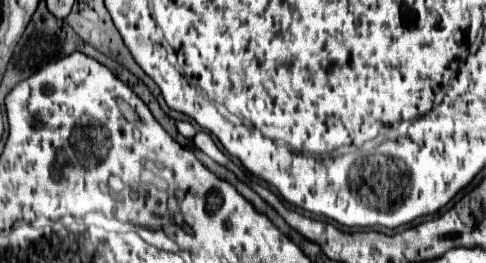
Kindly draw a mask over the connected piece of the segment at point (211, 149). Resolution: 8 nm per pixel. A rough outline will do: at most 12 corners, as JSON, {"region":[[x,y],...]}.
{"region":[[197,132],[193,138],[201,152],[217,164],[227,166],[229,156],[209,134]]}

